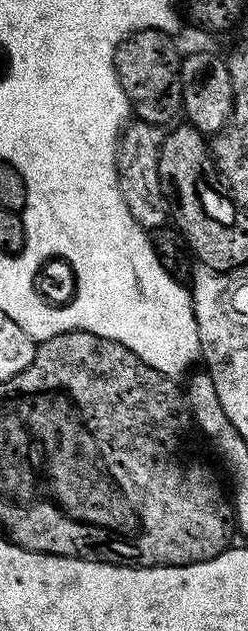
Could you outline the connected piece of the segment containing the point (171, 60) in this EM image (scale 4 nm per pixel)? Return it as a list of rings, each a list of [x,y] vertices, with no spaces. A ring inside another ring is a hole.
[[[139,29],[122,39],[115,51],[115,71],[129,100],[132,116],[154,127],[168,126],[181,108],[182,54],[173,46],[174,38],[161,29]]]

